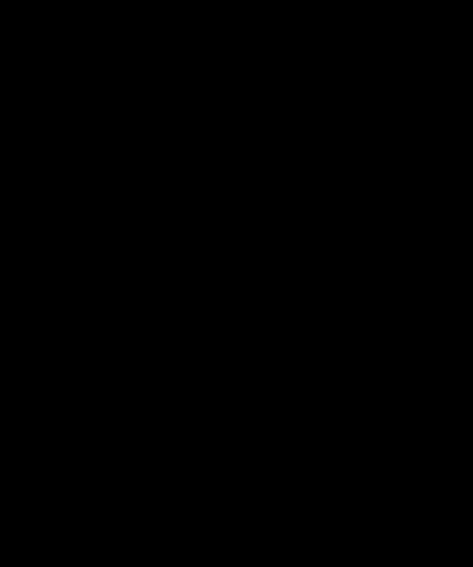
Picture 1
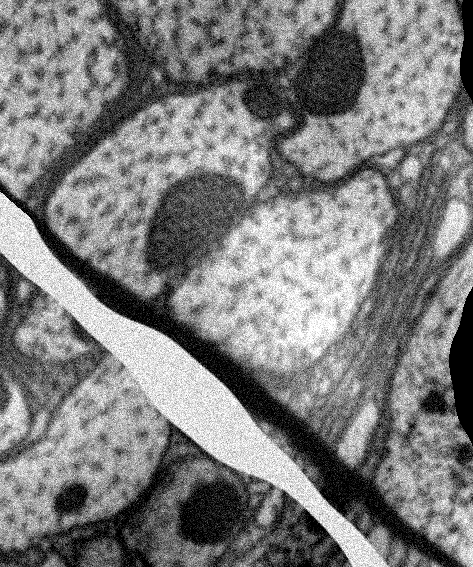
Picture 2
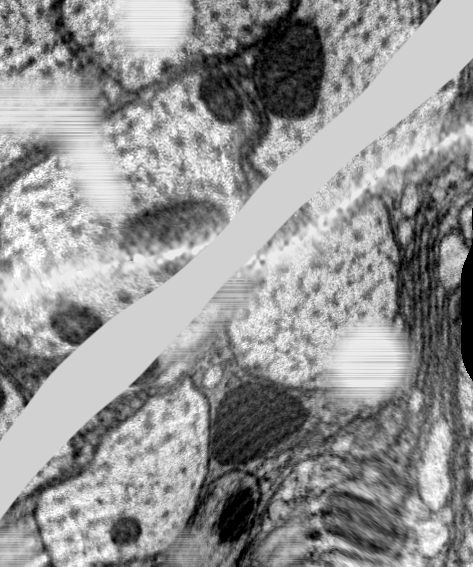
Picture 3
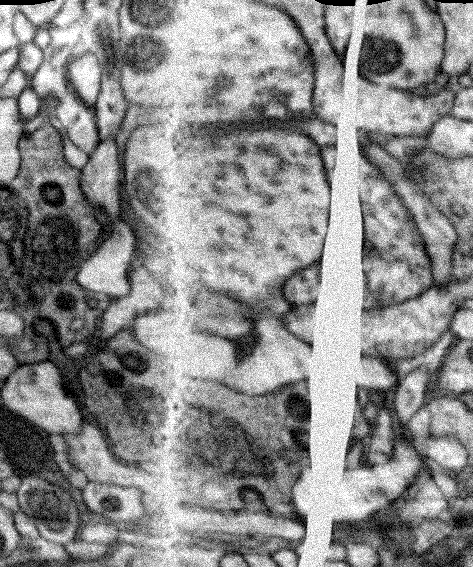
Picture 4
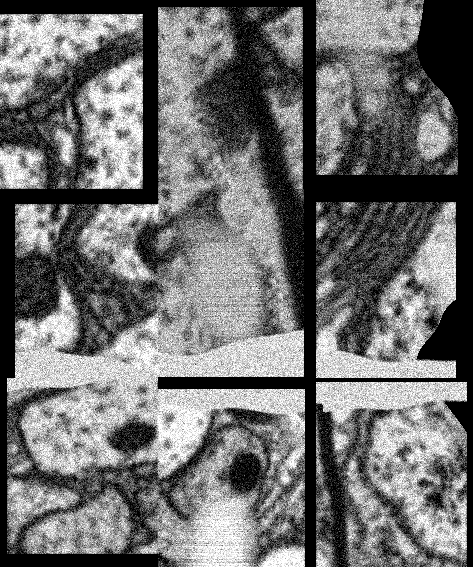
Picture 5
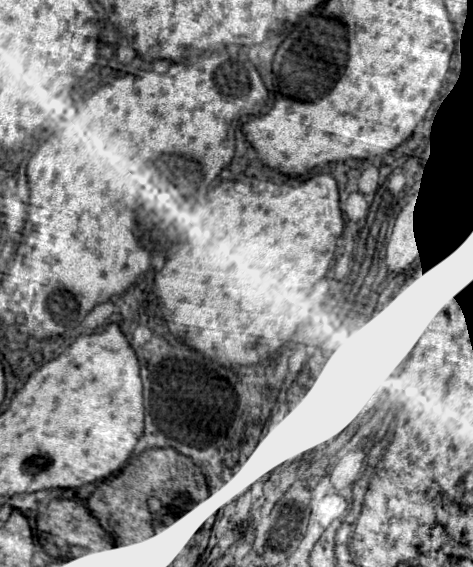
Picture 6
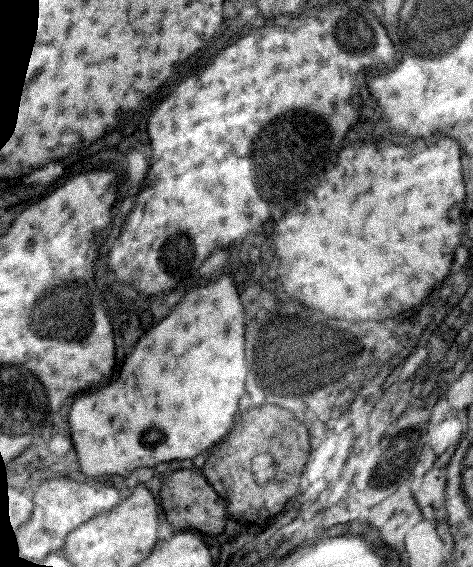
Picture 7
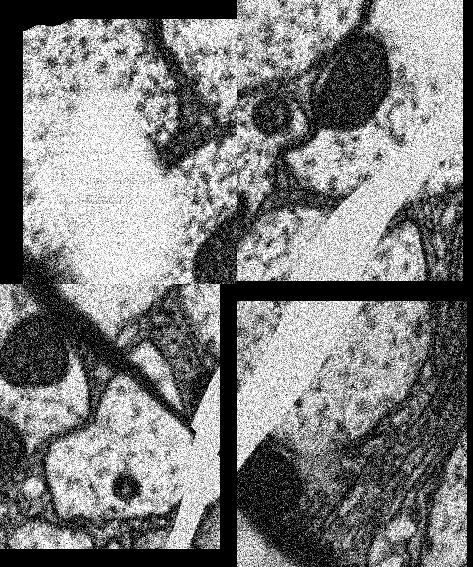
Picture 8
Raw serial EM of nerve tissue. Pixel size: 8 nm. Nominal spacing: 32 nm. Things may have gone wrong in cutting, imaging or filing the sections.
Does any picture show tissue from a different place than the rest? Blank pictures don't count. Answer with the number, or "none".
4

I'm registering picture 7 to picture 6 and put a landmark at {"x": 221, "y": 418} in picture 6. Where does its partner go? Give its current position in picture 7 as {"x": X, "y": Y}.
{"x": 338, "y": 367}

